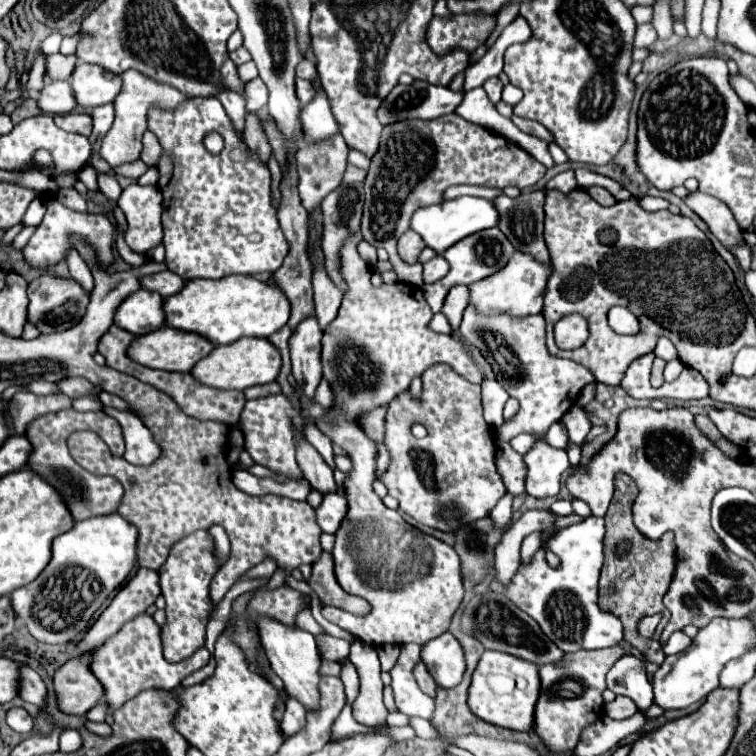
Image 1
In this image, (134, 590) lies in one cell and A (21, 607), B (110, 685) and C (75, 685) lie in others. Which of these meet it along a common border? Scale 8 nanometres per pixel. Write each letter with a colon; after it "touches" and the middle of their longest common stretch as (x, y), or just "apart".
A: touches (129, 577)
B: touches (120, 628)
C: touches (86, 652)

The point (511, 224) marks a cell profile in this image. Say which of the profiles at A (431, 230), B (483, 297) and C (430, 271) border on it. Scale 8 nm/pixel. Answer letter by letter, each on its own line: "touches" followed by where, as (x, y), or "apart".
A: touches (497, 210)
B: touches (532, 257)
C: apart

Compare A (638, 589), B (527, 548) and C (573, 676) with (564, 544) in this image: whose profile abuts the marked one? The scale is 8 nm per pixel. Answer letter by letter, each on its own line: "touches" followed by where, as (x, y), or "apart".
A: touches (597, 585)
B: touches (531, 557)
C: touches (593, 649)

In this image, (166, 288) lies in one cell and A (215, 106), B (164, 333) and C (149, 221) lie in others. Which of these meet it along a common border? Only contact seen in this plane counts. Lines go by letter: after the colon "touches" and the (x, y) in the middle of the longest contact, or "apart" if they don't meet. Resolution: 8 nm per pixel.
A: touches (176, 274)
B: apart
C: apart

